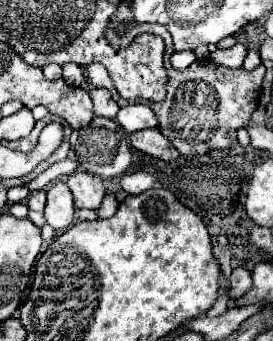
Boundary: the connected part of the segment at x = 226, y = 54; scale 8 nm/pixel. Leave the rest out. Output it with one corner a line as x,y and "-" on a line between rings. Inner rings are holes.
236,43
230,49
216,49
214,53
210,53
210,59
224,65
224,67
242,67
246,57
246,47
242,43

